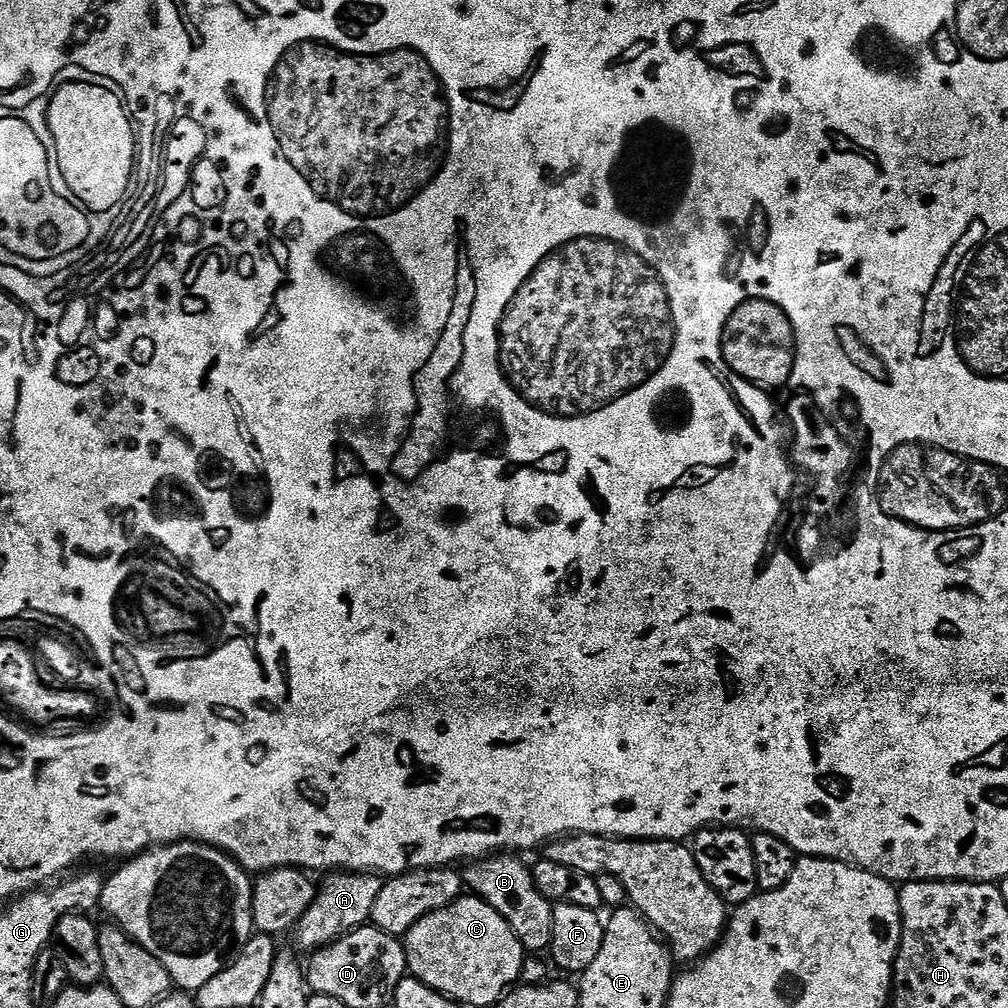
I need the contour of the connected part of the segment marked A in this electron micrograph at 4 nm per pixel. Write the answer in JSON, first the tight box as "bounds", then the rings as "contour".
{"bounds":[294,871,384,950],"contour":[[[333,871],[319,881],[314,902],[302,914],[295,926],[294,937],[304,948],[317,950],[326,947],[335,940],[350,934],[356,928],[367,925],[372,919],[374,901],[382,894],[384,880],[370,872]]]}

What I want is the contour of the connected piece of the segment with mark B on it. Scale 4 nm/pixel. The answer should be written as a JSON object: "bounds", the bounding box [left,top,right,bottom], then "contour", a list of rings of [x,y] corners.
{"bounds":[463,854,554,954],"contour":[[[493,854],[487,858],[481,858],[467,865],[463,869],[465,885],[481,900],[485,900],[514,930],[518,942],[524,947],[525,953],[544,954],[552,947],[552,935],[554,934],[554,922],[552,921],[551,900],[547,900],[542,894],[538,894],[538,886],[534,886],[532,869],[526,863],[523,864],[516,854]]]}

